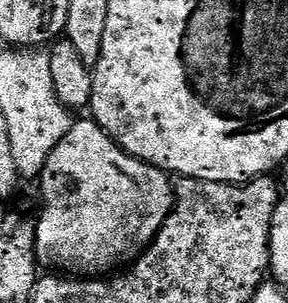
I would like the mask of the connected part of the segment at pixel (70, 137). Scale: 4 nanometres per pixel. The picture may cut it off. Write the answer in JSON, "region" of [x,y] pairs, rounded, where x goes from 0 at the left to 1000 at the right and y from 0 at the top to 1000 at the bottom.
{"region":[[[323,396],[299,399],[264,399],[250,413],[226,462],[184,488],[128,591],[149,637],[149,696],[122,733],[122,828],[139,881],[181,878],[191,888],[181,894],[243,898],[260,911],[372,911],[424,881],[441,848],[451,855],[535,799],[594,706],[601,601],[542,548],[417,495],[413,479]]]}

